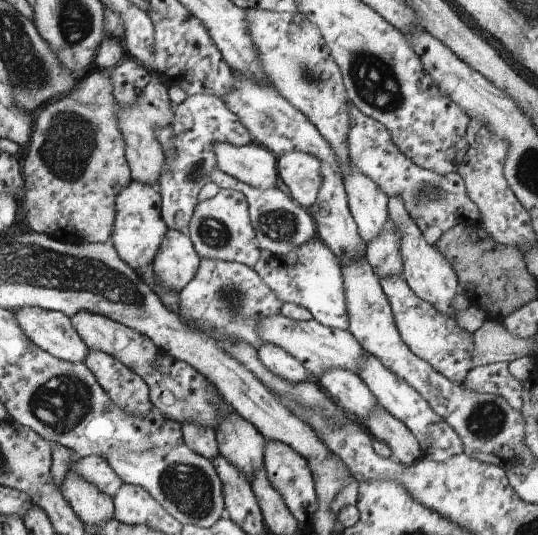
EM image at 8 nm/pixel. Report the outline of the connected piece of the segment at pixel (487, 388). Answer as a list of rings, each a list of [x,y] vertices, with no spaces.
[[[500,362],[473,367],[463,386],[472,392],[502,396],[514,410],[521,410],[522,383],[510,374],[508,363]]]

